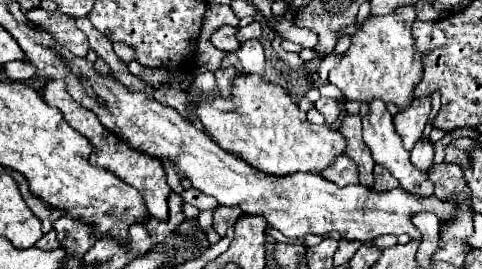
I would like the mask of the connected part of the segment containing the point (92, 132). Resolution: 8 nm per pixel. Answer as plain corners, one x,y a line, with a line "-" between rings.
48,81
46,87
44,87
44,93
42,93
44,101
56,109
62,111
64,119
70,123
72,129
76,129
80,135
84,135
92,145
94,145
94,151
90,155
90,163
92,165
98,165
98,167
104,167
108,169
110,173
116,173
116,177
120,177
124,183
128,185
134,185
142,195
144,195
144,203
146,203
146,209
148,209
148,217
152,219
158,219
158,221
166,221
168,219
168,195
170,195
170,185
166,183
166,173
164,173
164,167
162,167
162,161
160,159
154,159
150,155
144,155
140,151
134,151
132,147
128,147
124,141
116,139
116,135
112,135
102,123
98,123
96,115
92,111
88,111
86,107
82,107
80,103
76,103
68,91
66,91
66,85
58,81

